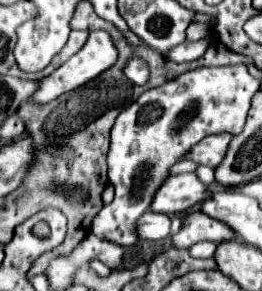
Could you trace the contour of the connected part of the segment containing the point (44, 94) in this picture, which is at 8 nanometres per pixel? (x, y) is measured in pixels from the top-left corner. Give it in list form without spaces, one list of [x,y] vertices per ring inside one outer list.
[[[91,31],[87,43],[79,49],[77,55],[73,55],[67,63],[63,63],[63,65],[61,65],[57,71],[53,71],[49,77],[45,77],[45,79],[39,81],[39,87],[37,87],[37,91],[29,97],[29,101],[37,103],[37,105],[49,103],[49,101],[53,101],[53,99],[59,97],[59,95],[63,95],[63,93],[67,93],[67,91],[73,91],[73,89],[77,89],[77,87],[81,87],[81,85],[85,85],[89,79],[93,79],[93,77],[97,77],[101,71],[109,69],[109,65],[113,65],[115,59],[117,59],[117,49],[115,49],[112,38],[107,31]]]

